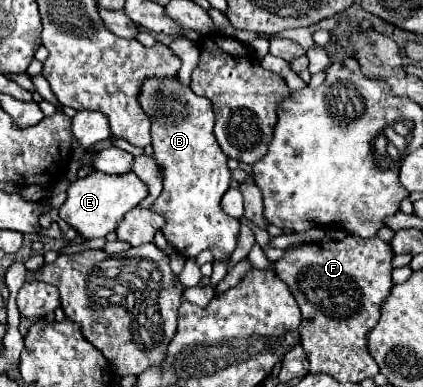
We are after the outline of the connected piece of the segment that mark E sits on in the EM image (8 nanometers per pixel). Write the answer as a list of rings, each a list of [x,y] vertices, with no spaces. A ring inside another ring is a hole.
[[[93,168],[91,173],[83,179],[75,179],[67,187],[67,201],[59,209],[63,221],[79,231],[79,235],[87,239],[105,237],[107,233],[115,231],[119,221],[125,217],[127,211],[139,205],[141,199],[149,195],[147,185],[135,173],[121,173],[121,175],[107,175],[103,171]]]

